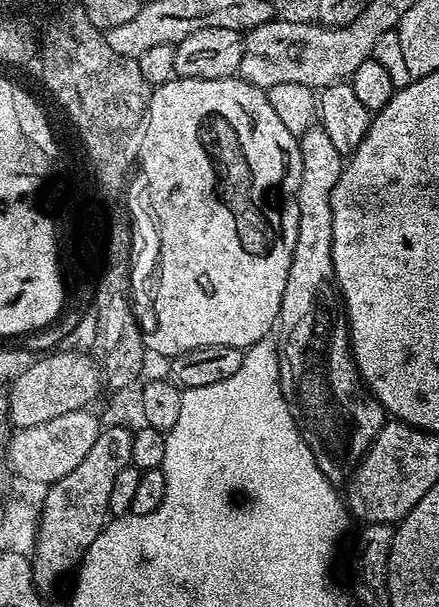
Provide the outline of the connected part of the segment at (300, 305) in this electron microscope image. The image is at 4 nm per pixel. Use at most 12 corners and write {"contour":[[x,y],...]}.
{"contour":[[299,137],[299,230],[279,382],[319,470],[345,482],[387,423],[349,347],[331,258],[343,158]]}

